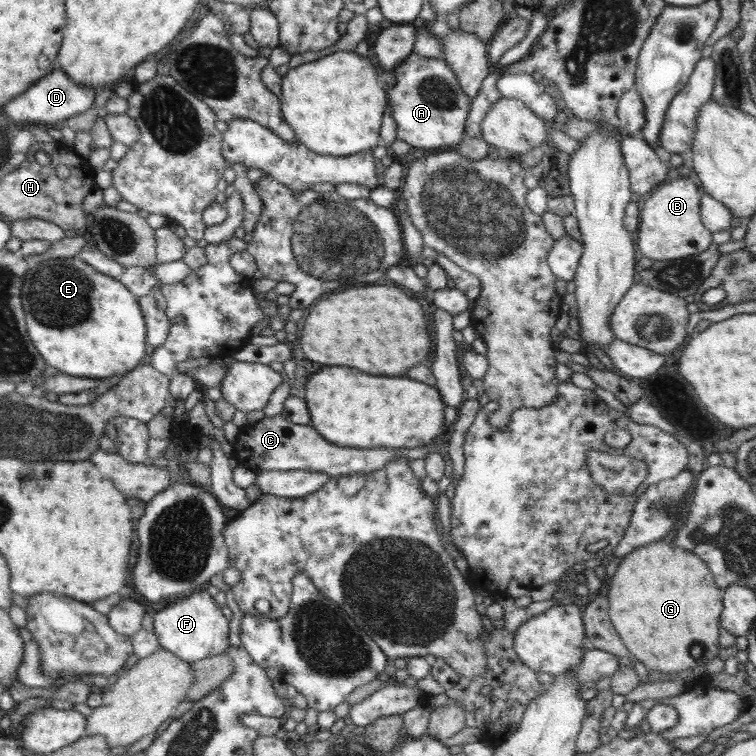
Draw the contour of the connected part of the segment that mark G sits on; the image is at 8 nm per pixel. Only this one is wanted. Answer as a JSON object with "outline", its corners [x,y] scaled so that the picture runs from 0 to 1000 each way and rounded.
{"outline":[[[873,714],[821,739],[804,780],[806,817],[841,873],[858,886],[896,893],[951,868],[956,782],[918,730]]]}

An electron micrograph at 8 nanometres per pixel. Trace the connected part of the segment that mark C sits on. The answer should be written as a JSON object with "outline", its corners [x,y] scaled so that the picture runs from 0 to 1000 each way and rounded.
{"outline":[[[372,549],[351,552],[336,561],[327,561],[317,566],[307,593],[310,598],[306,608],[312,608],[316,615],[340,624],[406,622],[425,624],[438,631],[495,624],[495,622],[508,619],[516,608],[524,608],[524,606],[537,606],[542,610],[553,606],[562,607],[569,598],[565,589],[540,595],[450,593],[423,577],[410,562],[389,561],[373,553]]]}

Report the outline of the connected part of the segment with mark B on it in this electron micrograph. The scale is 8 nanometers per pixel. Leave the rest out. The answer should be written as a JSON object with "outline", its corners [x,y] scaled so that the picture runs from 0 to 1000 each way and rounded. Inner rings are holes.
{"outline":[[[913,238],[876,241],[847,279],[844,335],[860,344],[889,344],[931,333],[942,323],[942,308],[926,291],[926,255]]]}

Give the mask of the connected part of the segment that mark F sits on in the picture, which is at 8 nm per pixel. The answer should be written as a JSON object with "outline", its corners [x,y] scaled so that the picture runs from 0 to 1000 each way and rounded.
{"outline":[[[262,782],[251,786],[249,791],[228,799],[202,815],[202,837],[213,857],[235,868],[243,876],[255,877],[278,868],[299,862],[303,856],[302,819],[294,812],[284,794],[274,782]]]}

